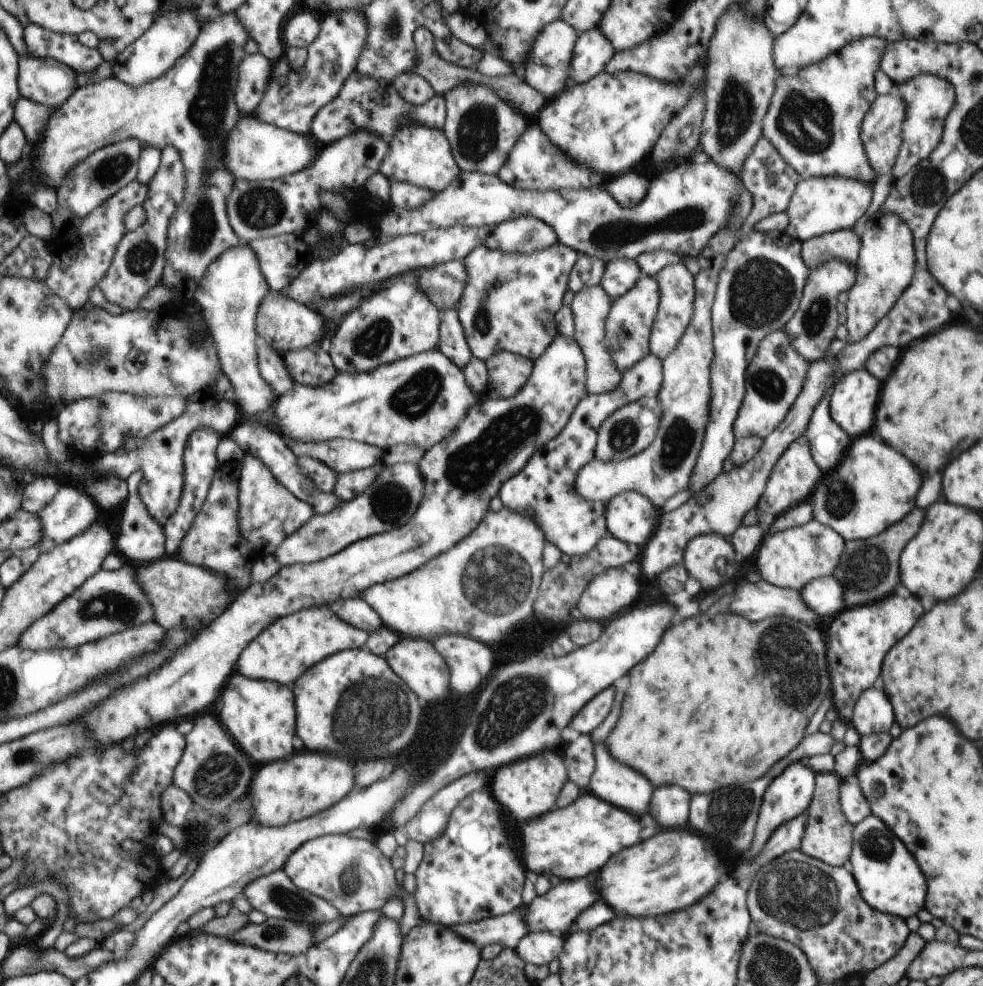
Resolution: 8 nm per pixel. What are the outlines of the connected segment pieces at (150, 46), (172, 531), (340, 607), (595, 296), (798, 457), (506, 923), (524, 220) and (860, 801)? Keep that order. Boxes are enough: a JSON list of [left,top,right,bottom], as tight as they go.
[[110,6,203,88],[163,426,223,556],[326,596,385,632],[571,285,623,394],[757,436,821,517],[448,904,528,949],[486,216,558,254],[840,775,872,824]]

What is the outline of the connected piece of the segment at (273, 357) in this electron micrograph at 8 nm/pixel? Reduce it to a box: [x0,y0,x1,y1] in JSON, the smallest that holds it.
[258,337,296,396]

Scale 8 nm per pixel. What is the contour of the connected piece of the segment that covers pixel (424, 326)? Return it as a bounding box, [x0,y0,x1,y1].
[325,269,441,374]

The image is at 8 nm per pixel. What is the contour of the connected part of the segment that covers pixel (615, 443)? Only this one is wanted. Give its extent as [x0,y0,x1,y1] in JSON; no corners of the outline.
[595,395,662,462]

